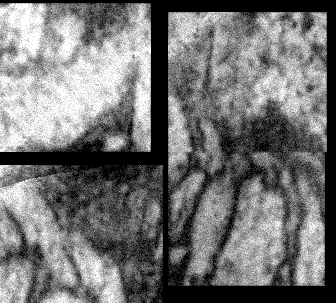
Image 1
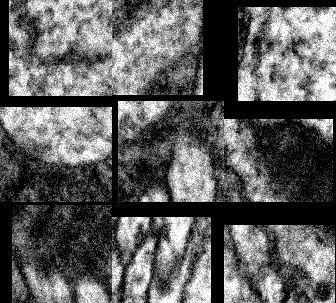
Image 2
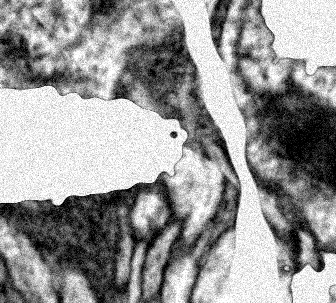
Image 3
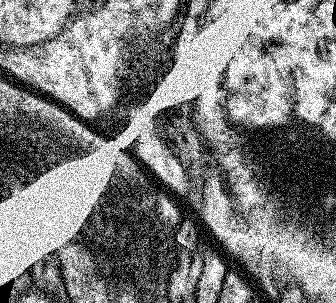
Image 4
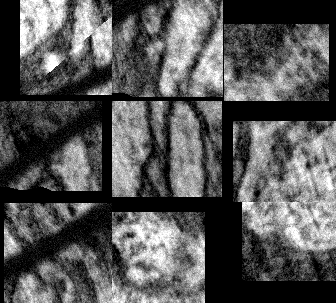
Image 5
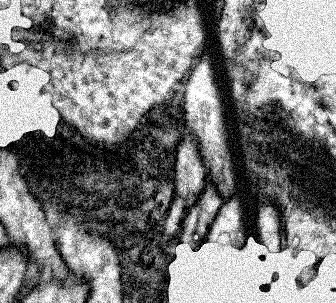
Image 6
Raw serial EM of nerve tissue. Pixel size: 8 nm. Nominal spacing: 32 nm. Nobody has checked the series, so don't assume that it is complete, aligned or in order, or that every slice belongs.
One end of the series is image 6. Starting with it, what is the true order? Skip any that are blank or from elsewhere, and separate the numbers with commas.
6, 1, 5, 3, 4, 2

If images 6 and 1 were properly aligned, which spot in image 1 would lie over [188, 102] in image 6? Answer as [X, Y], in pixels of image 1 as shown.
[135, 108]

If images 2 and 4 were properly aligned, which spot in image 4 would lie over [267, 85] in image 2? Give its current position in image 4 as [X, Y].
[240, 100]

